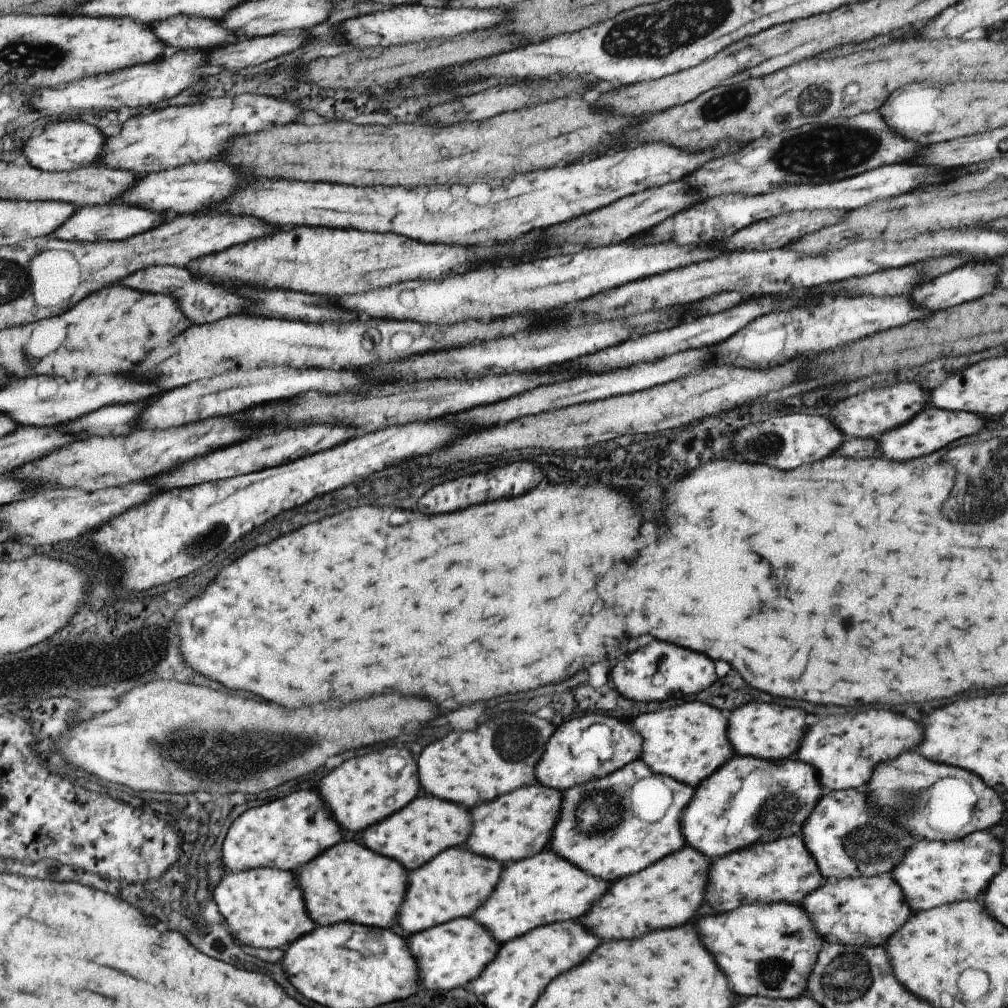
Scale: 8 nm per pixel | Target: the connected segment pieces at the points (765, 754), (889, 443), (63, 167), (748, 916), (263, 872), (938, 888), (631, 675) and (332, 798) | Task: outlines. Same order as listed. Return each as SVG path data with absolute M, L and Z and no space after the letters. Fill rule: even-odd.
M760 701L744 703L728 713L728 736L734 752L742 756L753 756L757 759L779 761L795 758L794 754L803 743L808 725L806 712L802 708L780 708L778 704L766 704Z
M924 407L916 416L913 416L906 424L900 425L895 429L885 432L876 440L882 454L888 460L898 460L898 462L906 462L906 460L914 460L926 454L932 454L942 448L949 448L955 444L958 439L967 437L980 432L986 425L986 417L966 411L949 411L936 407Z
M72 120L46 124L38 136L31 136L23 144L23 153L34 168L43 171L71 171L72 169L96 165L103 154L105 136L101 130L85 122Z
M770 903L742 905L722 913L722 916L706 916L698 922L698 932L708 950L716 952L720 970L732 982L732 988L740 996L768 996L768 998L800 997L808 986L819 952L826 944L821 934L813 927L809 914L797 904Z
M258 867L231 872L222 878L214 889L214 901L236 940L258 948L284 948L316 928L306 912L302 890L296 884L297 878L292 872Z
M975 831L953 841L913 842L890 876L904 893L905 901L918 913L940 904L962 900L981 900L990 881L1004 868L1002 840L985 831Z
M656 640L636 650L634 654L628 654L622 660L618 660L610 676L613 685L622 696L642 702L654 702L654 700L662 702L678 694L690 696L708 688L716 680L714 662L708 656L700 656L698 652L688 652L686 648Z
M382 748L378 752L372 752L362 758L354 758L344 762L342 766L334 768L324 780L320 782L320 796L325 802L331 815L343 830L354 830L360 832L366 826L372 826L376 822L383 821L401 808L404 808L409 802L412 802L420 792L420 780L416 772L416 760L408 750L396 750L392 748ZM390 754L398 754L406 760L404 768L398 772L396 778L388 774L388 758Z

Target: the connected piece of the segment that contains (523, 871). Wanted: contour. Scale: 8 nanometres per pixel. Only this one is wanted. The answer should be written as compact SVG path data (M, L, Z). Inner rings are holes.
M546 848L531 856L530 860L522 859L505 865L493 894L470 917L483 924L503 944L544 924L580 918L609 891L611 884Z

